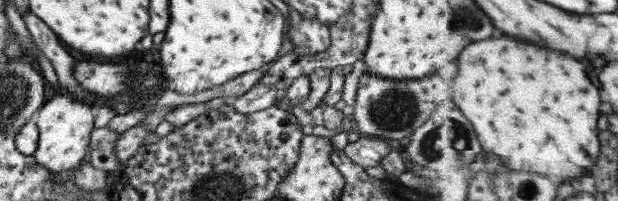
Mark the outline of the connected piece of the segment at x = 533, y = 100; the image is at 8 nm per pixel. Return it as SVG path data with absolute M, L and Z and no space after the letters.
M499 37L469 45L459 59L459 75L455 79L455 103L471 119L485 151L503 157L511 169L533 171L557 181L589 175L589 167L601 159L599 117L601 95L587 75L585 65L573 55L565 55L529 41Z

